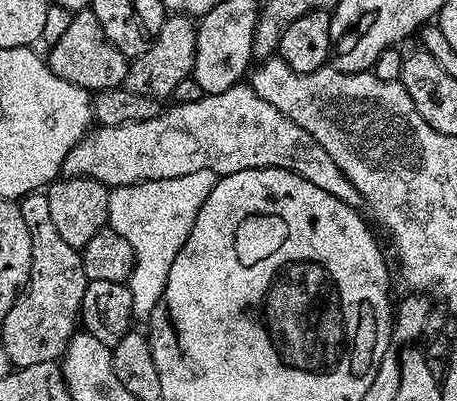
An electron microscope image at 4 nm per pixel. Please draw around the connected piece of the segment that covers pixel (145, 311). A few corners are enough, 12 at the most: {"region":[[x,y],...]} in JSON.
{"region":[[216,173],[110,190],[107,225],[135,249],[125,284],[150,318]]}

